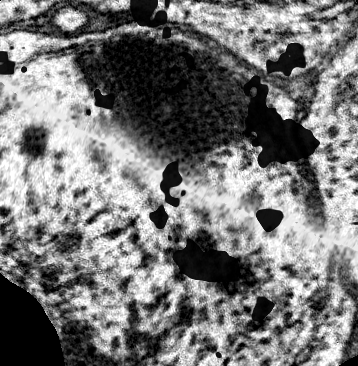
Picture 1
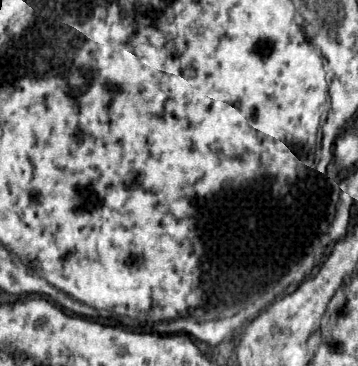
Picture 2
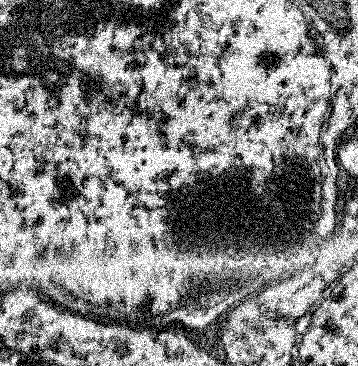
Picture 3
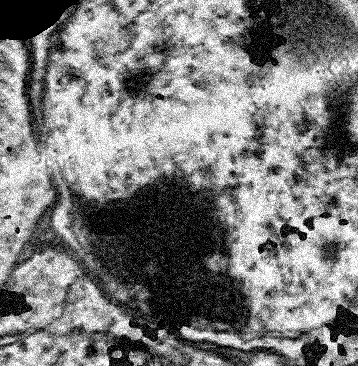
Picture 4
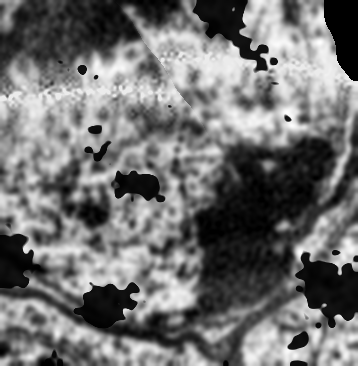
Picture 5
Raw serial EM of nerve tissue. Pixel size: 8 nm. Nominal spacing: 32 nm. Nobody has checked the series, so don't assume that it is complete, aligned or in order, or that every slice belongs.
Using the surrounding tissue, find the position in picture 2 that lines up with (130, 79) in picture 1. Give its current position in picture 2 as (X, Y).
(294, 203)

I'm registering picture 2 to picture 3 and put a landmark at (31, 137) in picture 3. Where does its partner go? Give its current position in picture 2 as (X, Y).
(51, 145)

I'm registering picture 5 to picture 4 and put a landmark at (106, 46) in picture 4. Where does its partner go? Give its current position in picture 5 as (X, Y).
(47, 233)

